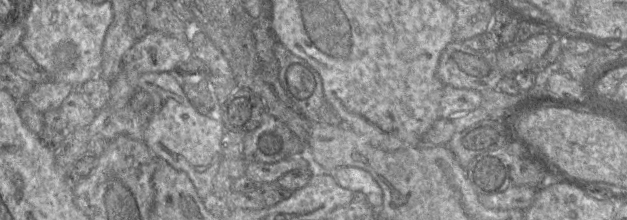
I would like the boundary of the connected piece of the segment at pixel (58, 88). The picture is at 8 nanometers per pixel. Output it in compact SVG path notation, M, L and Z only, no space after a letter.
M53 81L35 84L26 97L19 102L27 102L44 114L47 111L59 109L74 89L75 87L69 84Z

